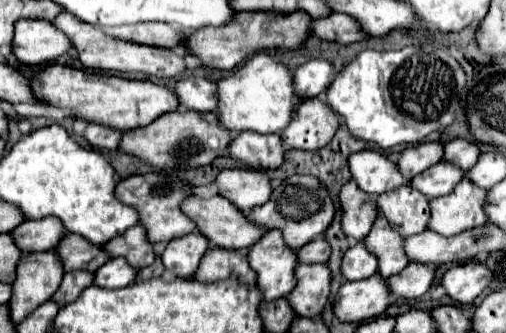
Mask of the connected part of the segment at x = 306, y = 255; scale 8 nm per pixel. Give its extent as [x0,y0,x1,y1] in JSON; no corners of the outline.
[298,239,332,263]

